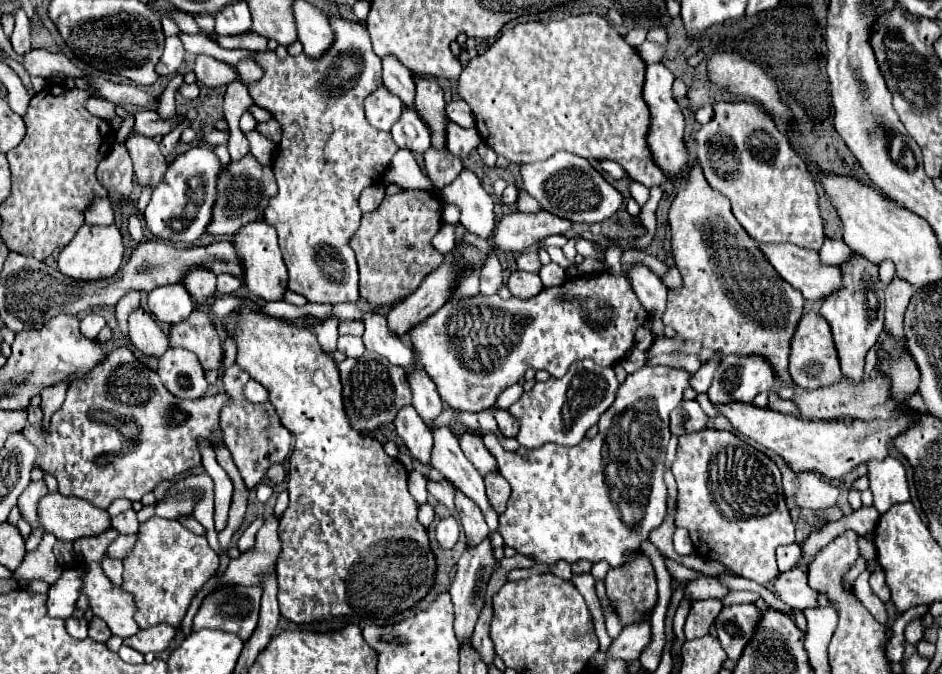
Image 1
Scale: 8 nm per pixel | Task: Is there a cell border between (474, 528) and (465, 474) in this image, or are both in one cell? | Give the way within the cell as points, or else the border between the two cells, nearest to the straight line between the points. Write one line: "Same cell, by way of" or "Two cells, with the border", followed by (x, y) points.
Two cells, with the border (456, 490), (462, 491), (463, 495), (466, 495), (477, 504), (485, 518), (485, 523), (487, 523), (492, 531), (492, 535)

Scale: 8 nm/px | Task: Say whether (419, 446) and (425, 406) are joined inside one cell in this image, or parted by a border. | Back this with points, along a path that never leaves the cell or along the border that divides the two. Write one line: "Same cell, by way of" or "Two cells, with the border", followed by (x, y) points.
Two cells, with the border (412, 405), (423, 420), (423, 423), (428, 427), (428, 430), (432, 432)

